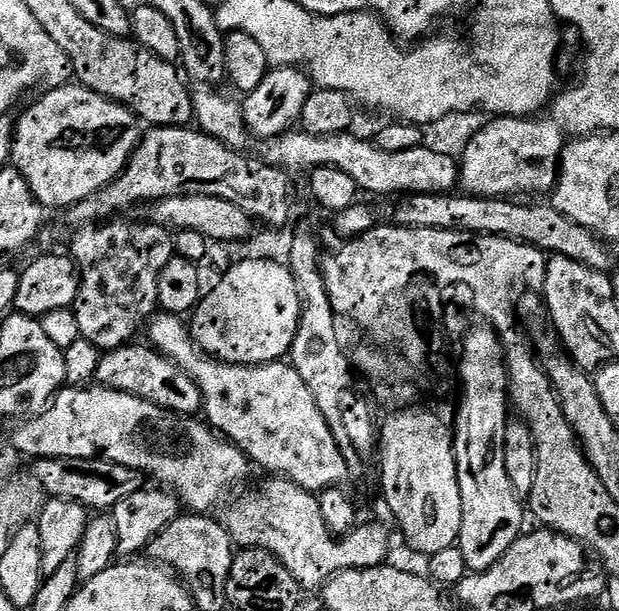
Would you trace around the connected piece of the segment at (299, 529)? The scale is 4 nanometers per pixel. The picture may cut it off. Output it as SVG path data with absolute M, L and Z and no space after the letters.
M284 476L266 477L261 490L245 494L225 510L223 525L241 548L266 550L274 554L295 576L302 591L320 591L331 576L344 570L362 570L382 565L389 554L390 531L384 525L358 525L350 534L340 538L327 528L323 512L319 512L318 495L312 490L299 488Z

